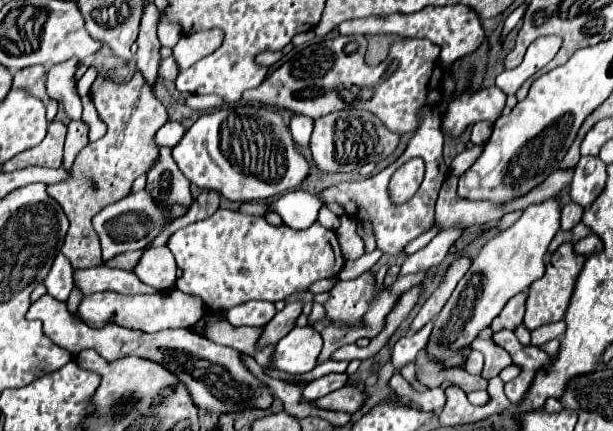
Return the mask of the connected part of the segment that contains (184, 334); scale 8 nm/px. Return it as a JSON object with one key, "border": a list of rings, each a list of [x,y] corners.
{"border":[[[43,295],[39,301],[31,303],[27,311],[27,319],[39,319],[43,323],[43,333],[49,339],[53,339],[59,347],[67,349],[71,355],[79,355],[79,351],[83,349],[95,349],[107,361],[125,355],[137,355],[163,363],[187,385],[195,405],[207,413],[225,415],[245,409],[269,409],[273,405],[275,395],[269,391],[269,387],[263,381],[259,381],[245,367],[241,355],[235,349],[211,343],[207,337],[201,337],[191,329],[143,333],[143,331],[119,327],[115,323],[109,323],[101,329],[91,329],[77,315],[71,315],[65,303],[53,299],[51,295]]]}

